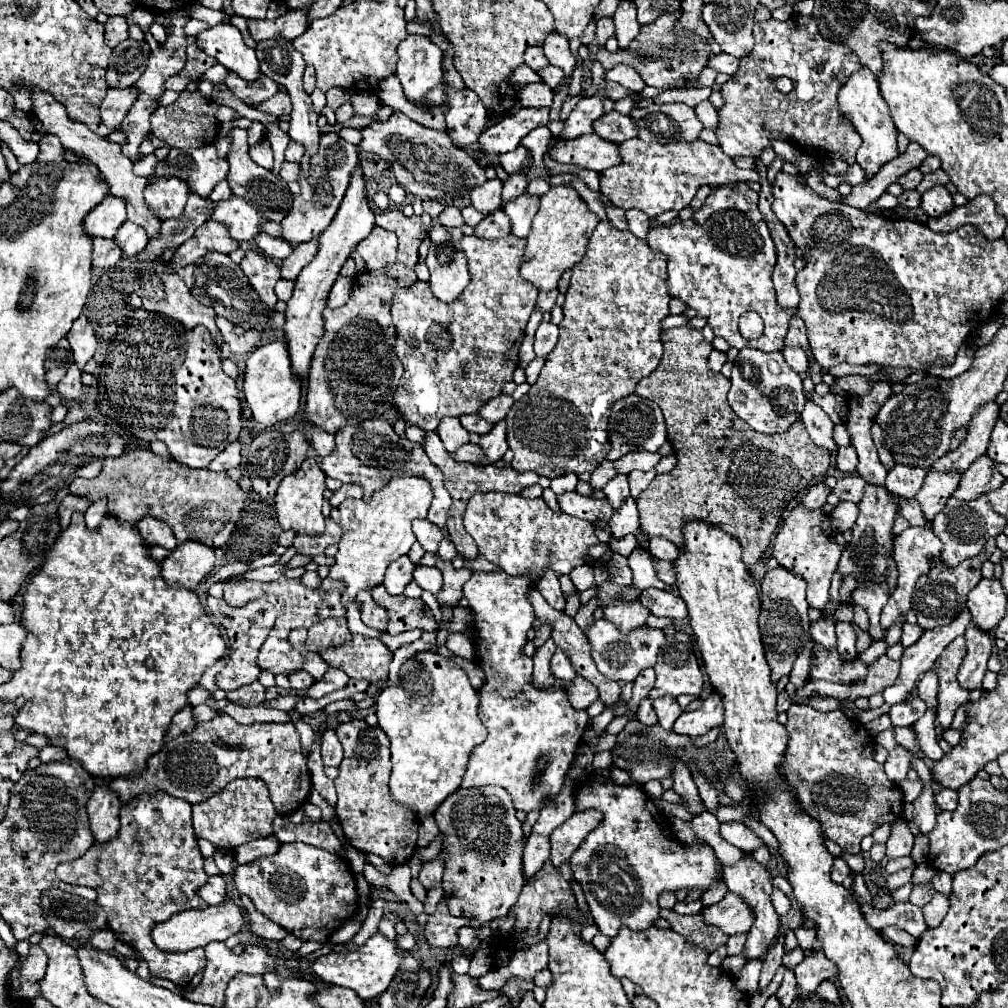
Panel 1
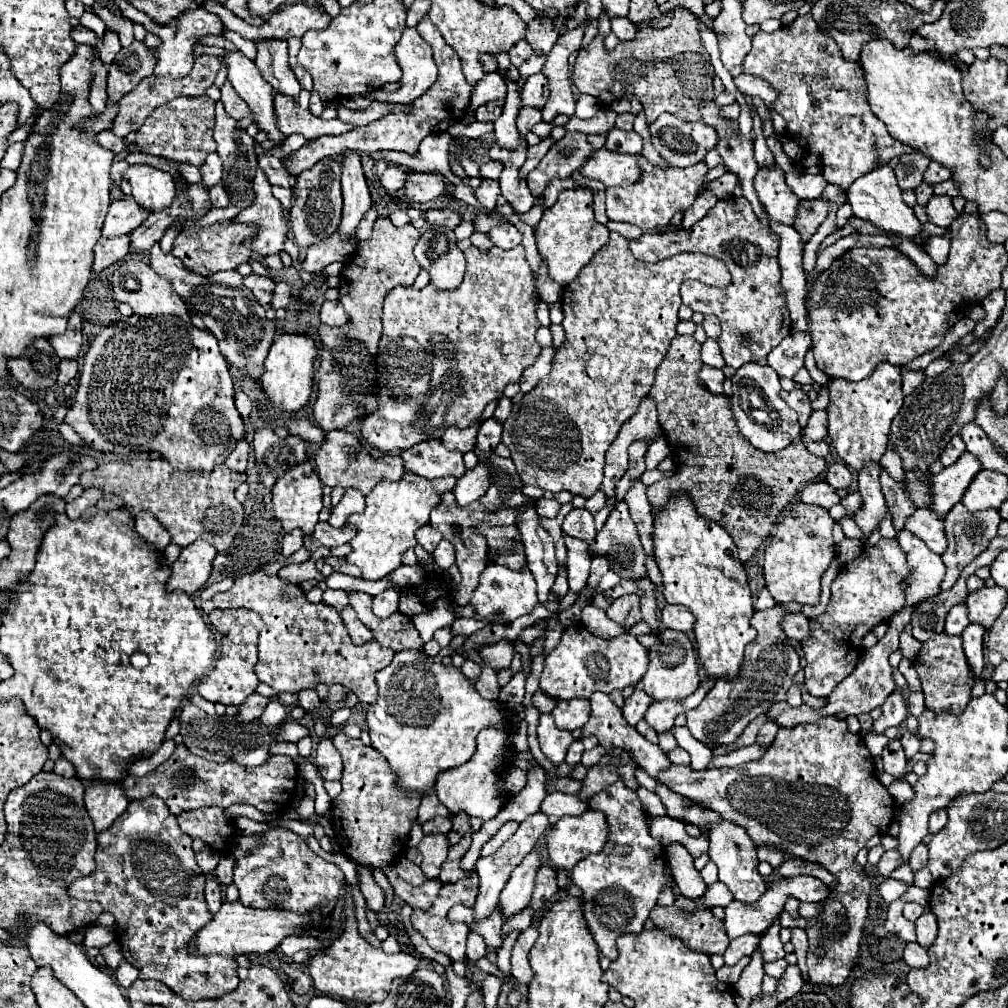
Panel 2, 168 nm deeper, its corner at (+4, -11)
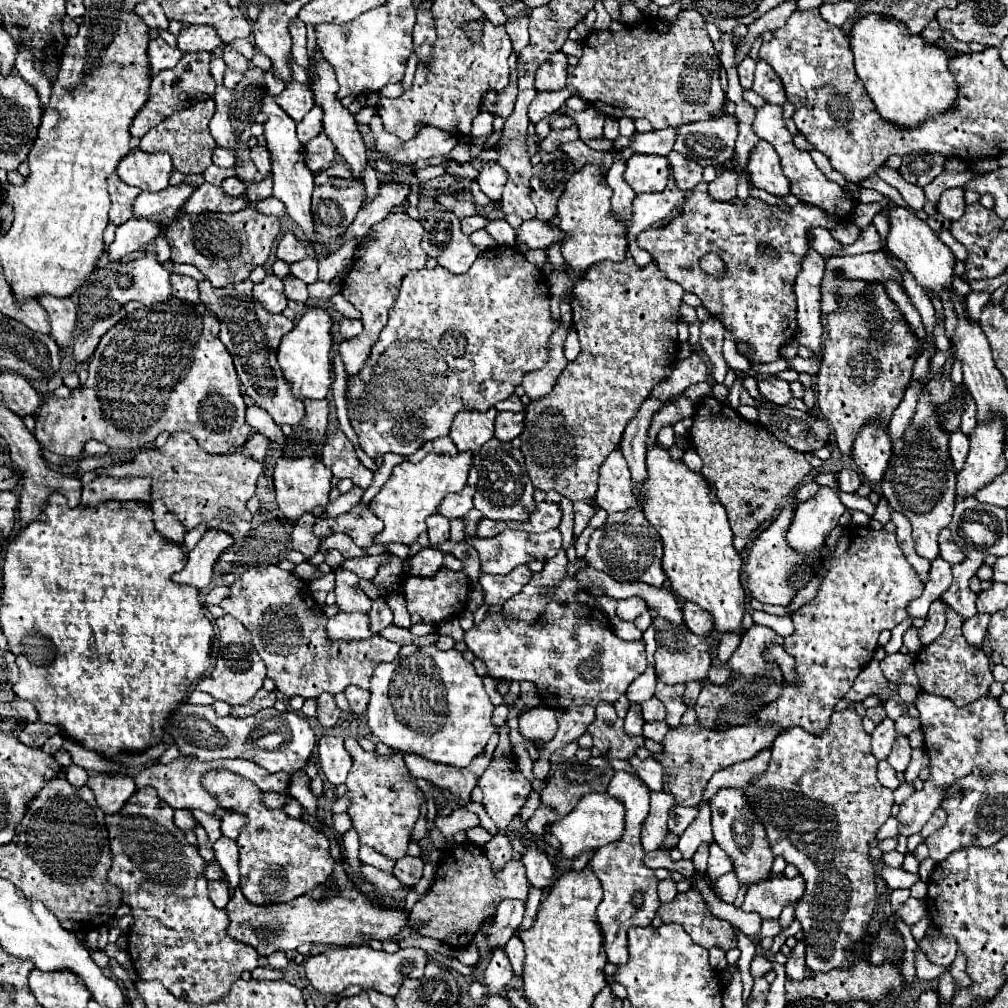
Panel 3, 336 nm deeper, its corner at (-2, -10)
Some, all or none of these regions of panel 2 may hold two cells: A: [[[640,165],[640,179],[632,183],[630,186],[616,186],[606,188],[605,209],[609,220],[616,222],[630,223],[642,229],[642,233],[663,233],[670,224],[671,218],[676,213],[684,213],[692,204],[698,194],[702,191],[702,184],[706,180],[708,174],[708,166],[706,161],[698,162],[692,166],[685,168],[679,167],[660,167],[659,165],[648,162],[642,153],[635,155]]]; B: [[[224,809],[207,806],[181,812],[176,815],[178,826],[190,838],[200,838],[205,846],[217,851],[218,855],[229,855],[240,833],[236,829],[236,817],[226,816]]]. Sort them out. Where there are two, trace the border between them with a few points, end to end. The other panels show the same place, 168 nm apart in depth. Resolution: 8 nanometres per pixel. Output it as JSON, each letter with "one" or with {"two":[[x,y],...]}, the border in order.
{"A":"one","B":"one"}

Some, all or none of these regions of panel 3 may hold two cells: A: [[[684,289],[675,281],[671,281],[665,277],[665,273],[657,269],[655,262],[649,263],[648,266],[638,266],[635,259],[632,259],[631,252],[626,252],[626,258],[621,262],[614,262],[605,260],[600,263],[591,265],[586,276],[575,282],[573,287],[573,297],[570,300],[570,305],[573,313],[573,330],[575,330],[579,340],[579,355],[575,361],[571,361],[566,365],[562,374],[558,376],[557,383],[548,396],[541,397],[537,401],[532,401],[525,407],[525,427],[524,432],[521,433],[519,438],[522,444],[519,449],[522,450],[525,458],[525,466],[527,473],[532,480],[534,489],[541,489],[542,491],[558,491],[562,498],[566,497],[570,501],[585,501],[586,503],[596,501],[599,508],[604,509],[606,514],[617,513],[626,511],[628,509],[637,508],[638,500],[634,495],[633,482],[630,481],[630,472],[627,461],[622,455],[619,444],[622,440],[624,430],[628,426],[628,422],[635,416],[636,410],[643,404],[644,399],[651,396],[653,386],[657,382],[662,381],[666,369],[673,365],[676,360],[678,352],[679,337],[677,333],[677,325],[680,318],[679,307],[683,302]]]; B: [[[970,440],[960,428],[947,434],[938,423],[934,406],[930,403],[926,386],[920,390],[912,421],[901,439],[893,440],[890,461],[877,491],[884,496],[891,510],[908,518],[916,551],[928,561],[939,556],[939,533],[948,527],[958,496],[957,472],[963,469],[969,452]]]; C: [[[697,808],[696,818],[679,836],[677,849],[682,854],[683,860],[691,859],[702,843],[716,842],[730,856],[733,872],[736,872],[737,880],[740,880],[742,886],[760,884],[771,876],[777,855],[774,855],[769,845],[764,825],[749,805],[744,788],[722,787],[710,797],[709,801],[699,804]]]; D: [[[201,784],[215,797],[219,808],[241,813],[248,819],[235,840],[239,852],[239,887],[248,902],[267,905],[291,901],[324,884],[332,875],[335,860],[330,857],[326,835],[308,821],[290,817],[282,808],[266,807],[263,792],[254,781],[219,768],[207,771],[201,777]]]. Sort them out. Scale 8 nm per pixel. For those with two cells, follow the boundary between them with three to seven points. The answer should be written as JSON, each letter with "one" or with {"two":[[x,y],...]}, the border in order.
{"A":{"two":[[618,448],[616,447],[599,467],[594,499]]},"B":{"two":[[949,434],[949,455],[953,468],[957,471]]},"C":{"two":[[707,801],[710,810],[710,826],[713,841]]},"D":"one"}

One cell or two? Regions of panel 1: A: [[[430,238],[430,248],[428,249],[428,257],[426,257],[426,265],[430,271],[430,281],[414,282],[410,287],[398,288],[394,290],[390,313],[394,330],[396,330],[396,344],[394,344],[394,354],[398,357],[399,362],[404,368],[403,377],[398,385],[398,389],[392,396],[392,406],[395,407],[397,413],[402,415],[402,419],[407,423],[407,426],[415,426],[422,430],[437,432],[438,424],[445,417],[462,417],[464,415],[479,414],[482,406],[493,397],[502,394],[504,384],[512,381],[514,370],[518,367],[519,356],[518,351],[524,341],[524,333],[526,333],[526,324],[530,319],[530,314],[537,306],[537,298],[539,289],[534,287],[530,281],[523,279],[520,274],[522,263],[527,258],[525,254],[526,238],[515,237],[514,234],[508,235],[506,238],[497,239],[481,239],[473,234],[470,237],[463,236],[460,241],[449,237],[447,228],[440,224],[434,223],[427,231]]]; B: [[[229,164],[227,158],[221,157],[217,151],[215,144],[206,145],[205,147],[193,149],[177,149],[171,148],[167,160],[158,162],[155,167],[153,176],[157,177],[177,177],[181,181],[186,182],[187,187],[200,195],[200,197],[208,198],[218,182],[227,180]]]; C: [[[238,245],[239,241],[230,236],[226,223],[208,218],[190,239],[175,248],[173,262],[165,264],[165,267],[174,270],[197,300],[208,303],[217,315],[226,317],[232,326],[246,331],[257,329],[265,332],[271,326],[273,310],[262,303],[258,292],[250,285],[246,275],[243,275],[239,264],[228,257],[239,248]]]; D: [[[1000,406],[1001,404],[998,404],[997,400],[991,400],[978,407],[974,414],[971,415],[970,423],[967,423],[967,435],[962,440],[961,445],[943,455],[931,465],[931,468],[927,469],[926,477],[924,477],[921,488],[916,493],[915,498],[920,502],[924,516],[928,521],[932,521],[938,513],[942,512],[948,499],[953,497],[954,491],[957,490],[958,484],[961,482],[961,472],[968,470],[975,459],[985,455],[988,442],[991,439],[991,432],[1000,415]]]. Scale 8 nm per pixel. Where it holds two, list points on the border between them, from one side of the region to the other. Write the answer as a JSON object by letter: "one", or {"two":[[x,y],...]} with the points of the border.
{"A":{"two":[[461,240],[470,278],[467,284],[453,300],[447,302],[430,289],[429,283]]},"B":"one","C":{"two":[[228,255],[213,251],[204,254],[186,266],[177,267],[174,270]]},"D":{"two":[[930,468],[943,471],[958,470],[960,472]]}}

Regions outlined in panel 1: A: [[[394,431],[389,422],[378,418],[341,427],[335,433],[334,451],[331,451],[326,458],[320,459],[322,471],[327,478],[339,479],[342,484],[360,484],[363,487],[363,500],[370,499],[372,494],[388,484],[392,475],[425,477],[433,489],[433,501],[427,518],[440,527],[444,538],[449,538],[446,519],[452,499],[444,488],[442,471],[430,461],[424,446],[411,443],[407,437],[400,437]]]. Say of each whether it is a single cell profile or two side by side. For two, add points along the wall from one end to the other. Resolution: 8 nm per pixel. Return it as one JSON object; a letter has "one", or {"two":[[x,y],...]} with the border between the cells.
{"A":"one"}

